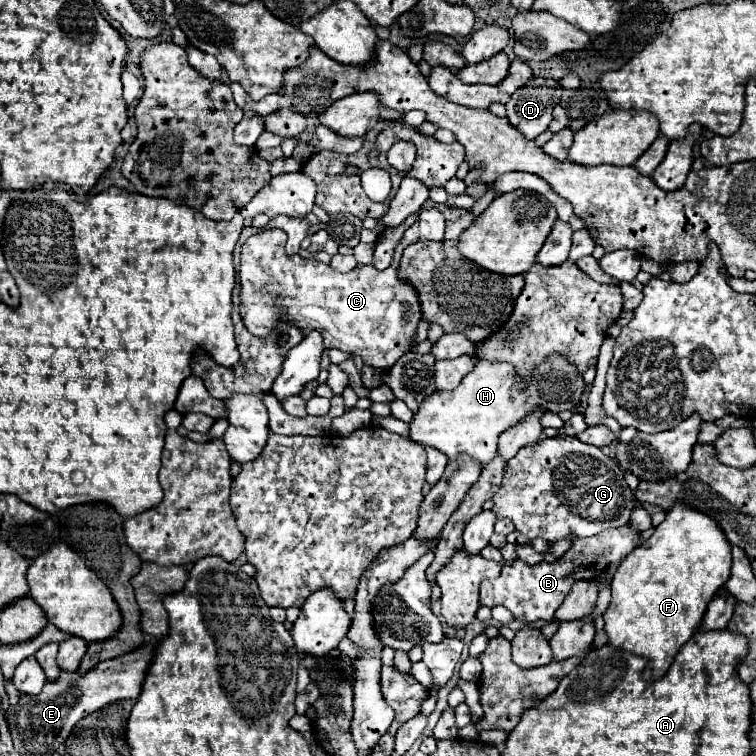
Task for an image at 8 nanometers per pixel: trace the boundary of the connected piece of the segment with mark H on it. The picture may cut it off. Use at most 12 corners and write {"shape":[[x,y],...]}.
{"shape":[[551,357],[521,387],[513,365],[477,361],[433,391],[409,437],[487,465],[499,435],[537,405],[571,411],[583,379]]}

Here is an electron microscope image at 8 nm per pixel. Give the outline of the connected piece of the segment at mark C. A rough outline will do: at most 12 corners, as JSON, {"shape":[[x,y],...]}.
{"shape":[[425,209],[391,267],[339,273],[287,255],[281,229],[241,247],[243,323],[323,333],[389,369],[421,321],[401,253],[441,239]]}

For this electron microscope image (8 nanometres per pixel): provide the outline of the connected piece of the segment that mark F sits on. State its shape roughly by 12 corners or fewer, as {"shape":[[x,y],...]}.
{"shape":[[683,503],[613,575],[609,645],[661,679],[731,573]]}

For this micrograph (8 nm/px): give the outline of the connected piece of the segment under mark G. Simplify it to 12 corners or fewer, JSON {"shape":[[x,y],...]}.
{"shape":[[577,437],[521,447],[493,495],[525,537],[621,527],[633,491]]}

